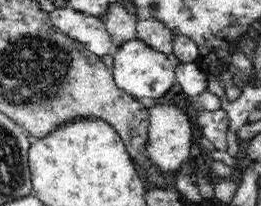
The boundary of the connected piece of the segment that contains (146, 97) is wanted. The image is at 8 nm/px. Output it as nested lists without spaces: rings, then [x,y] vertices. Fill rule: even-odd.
[[[139,37],[126,40],[121,46],[116,47],[112,53],[112,71],[119,88],[132,94],[139,100],[151,103],[154,99],[163,97],[176,81],[174,67],[169,56],[148,46]]]

